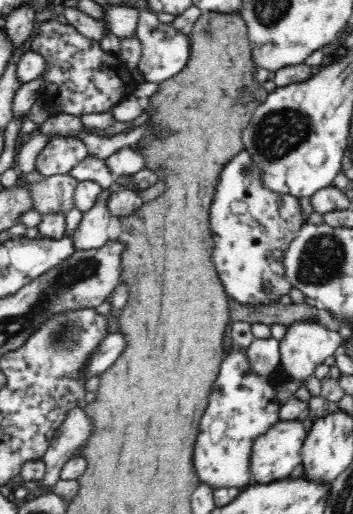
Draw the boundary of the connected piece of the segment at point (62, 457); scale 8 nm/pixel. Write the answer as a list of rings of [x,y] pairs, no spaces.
[[[73,408],[67,413],[43,455],[42,461],[45,463],[46,473],[43,479],[37,482],[33,496],[41,494],[44,489],[54,487],[60,480],[61,469],[73,458],[75,449],[85,443],[91,431],[93,431],[93,423],[87,419],[83,409]]]

